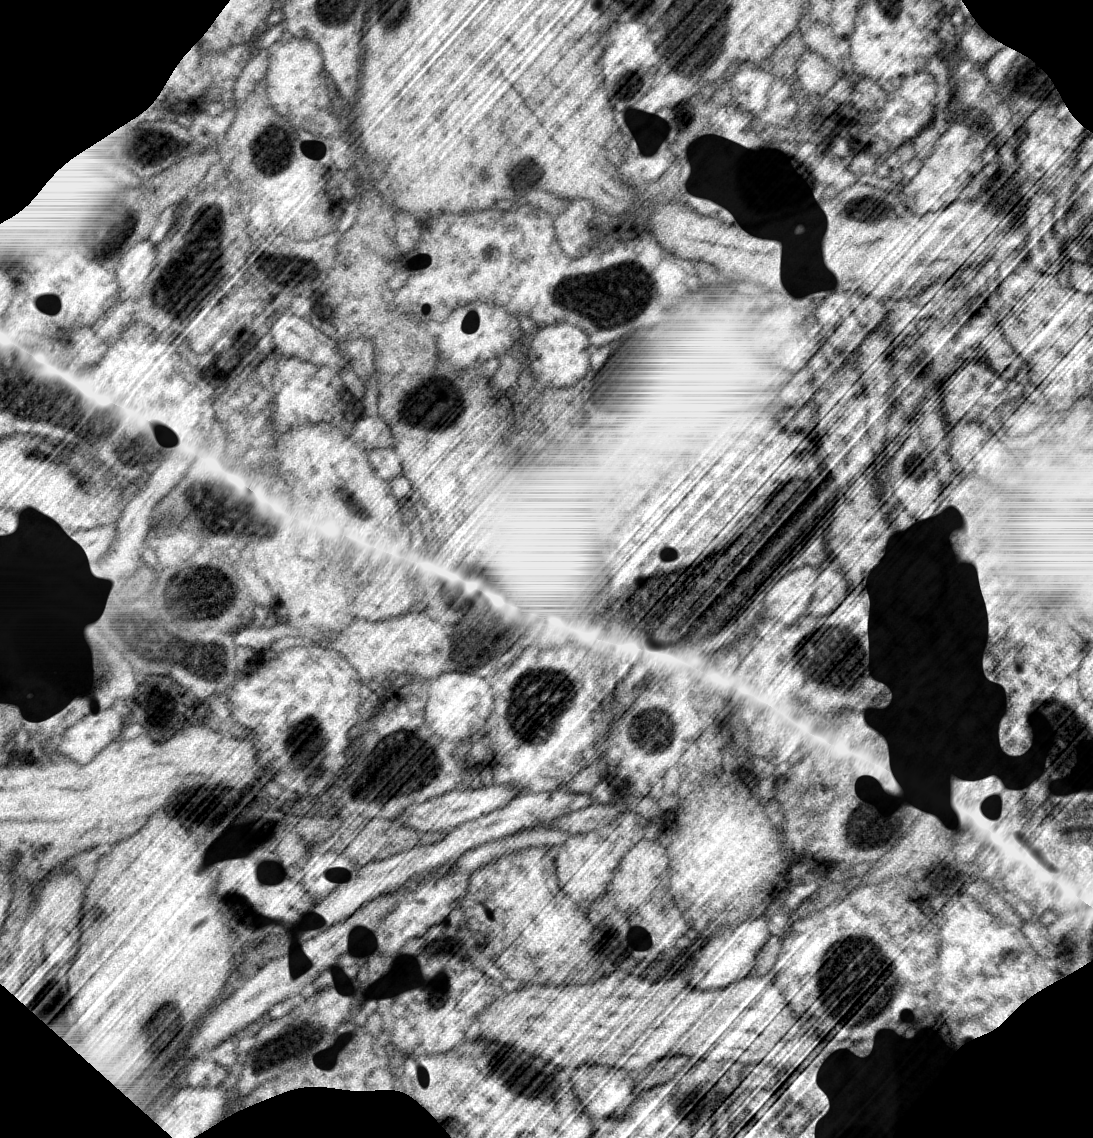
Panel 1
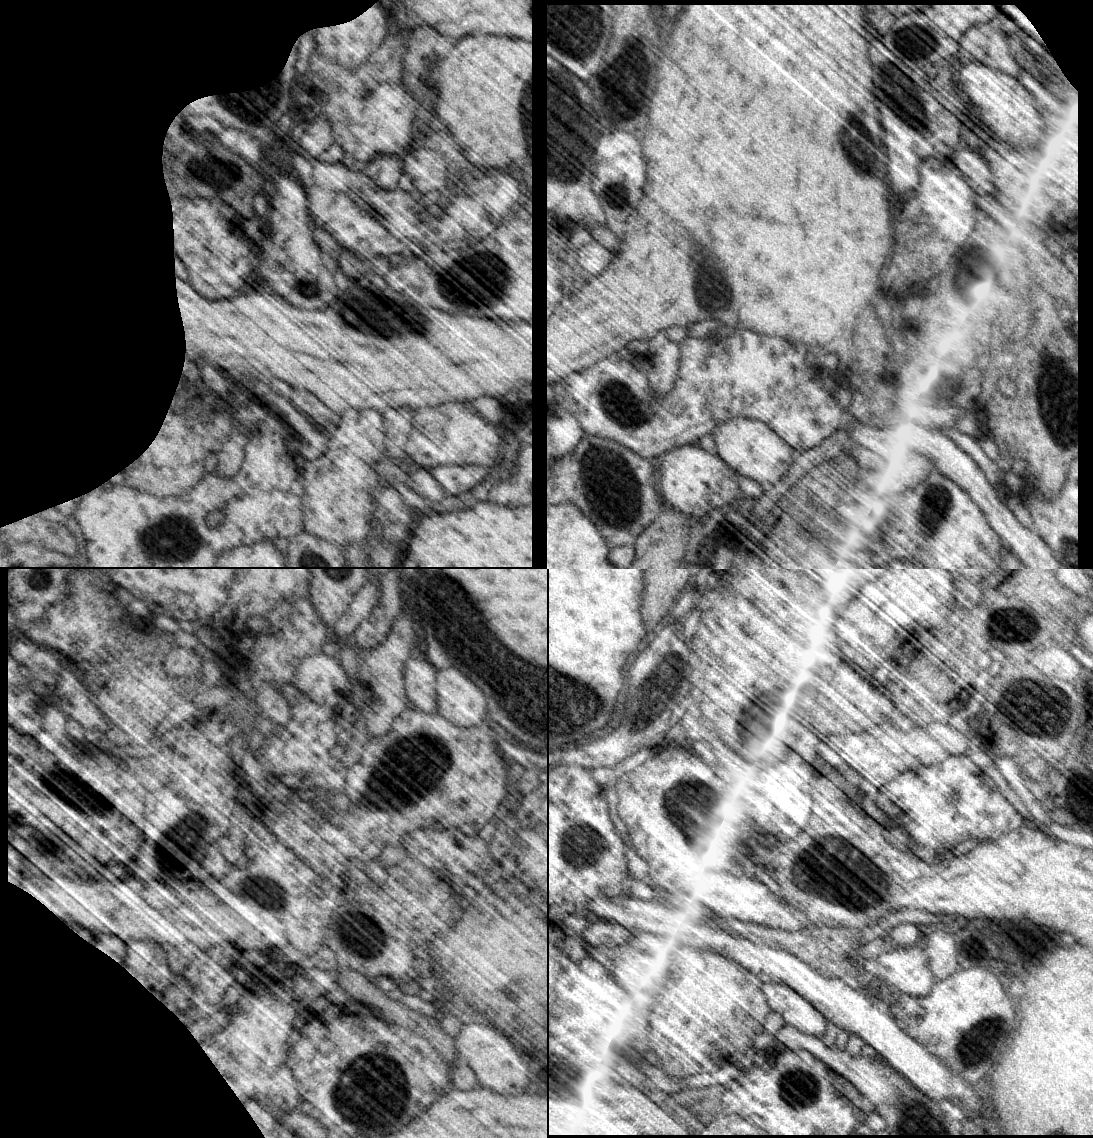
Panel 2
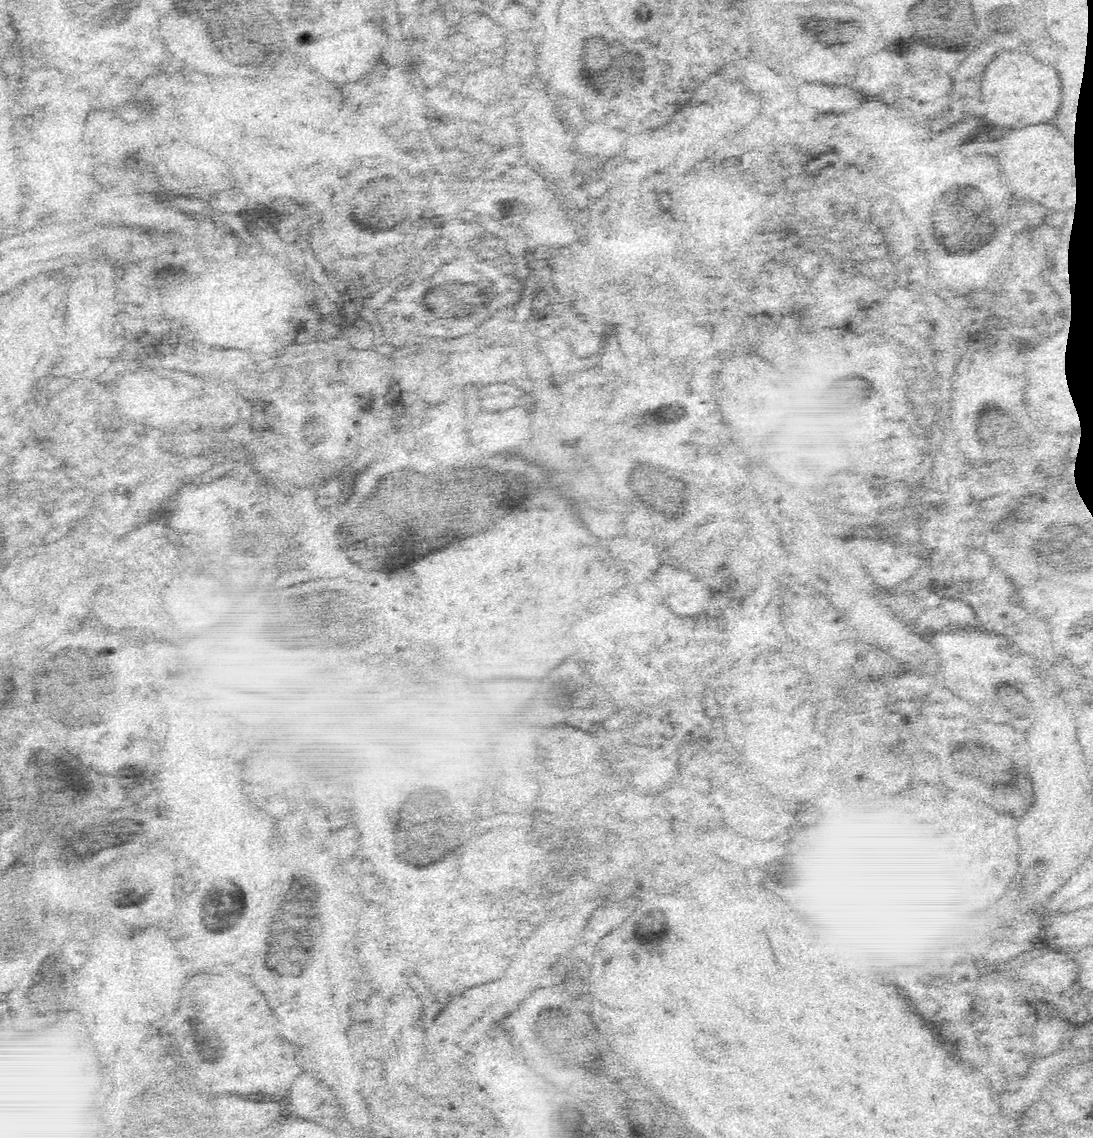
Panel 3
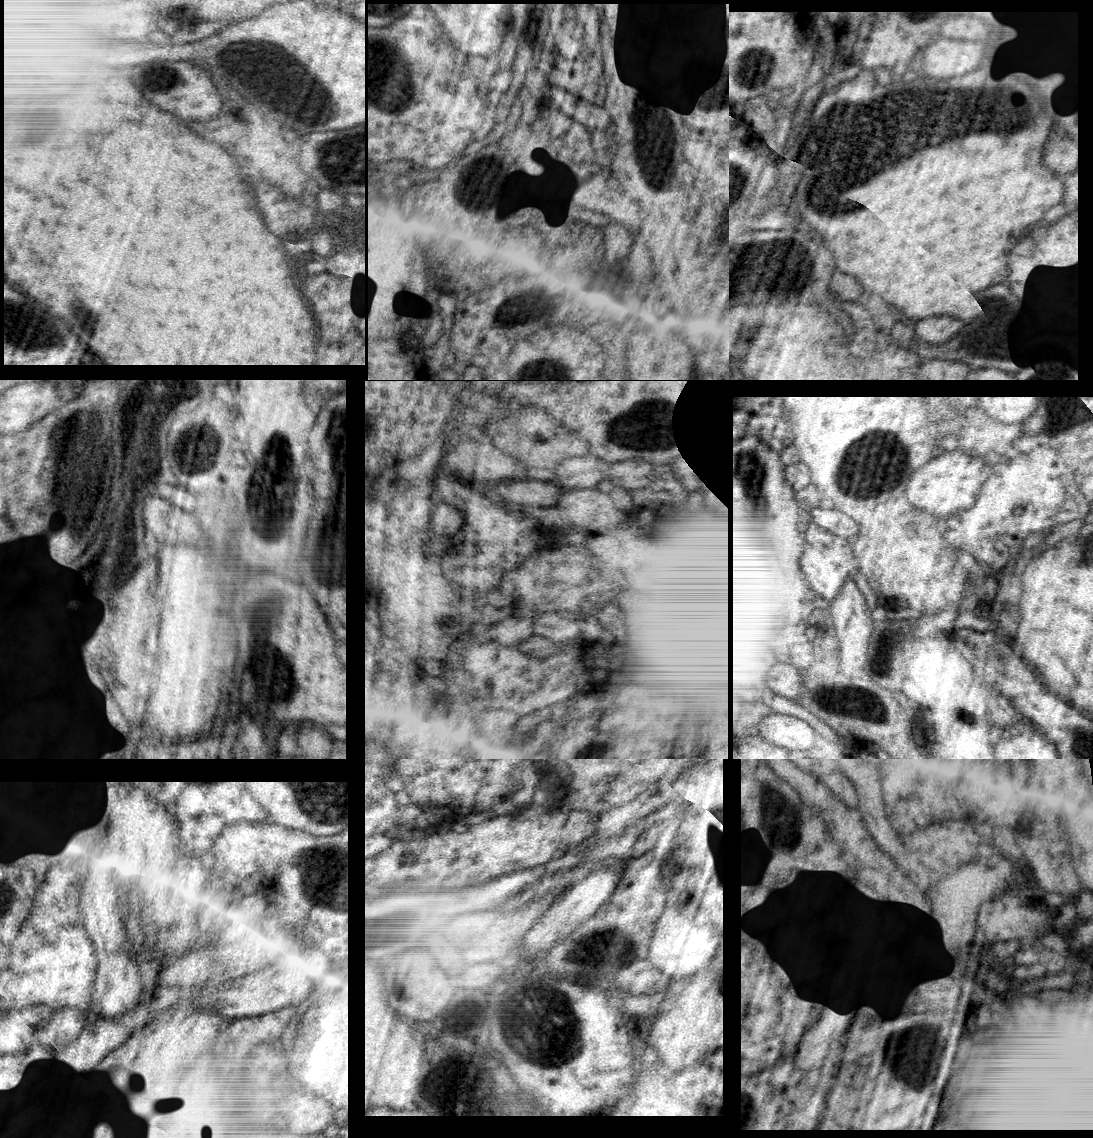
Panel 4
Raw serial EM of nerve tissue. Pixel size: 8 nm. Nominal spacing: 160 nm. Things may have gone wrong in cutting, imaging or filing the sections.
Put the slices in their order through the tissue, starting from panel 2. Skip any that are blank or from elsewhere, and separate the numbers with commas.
2, 1, 4, 3

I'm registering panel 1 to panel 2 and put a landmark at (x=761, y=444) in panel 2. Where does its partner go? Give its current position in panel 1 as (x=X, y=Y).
(x=485, y=324)

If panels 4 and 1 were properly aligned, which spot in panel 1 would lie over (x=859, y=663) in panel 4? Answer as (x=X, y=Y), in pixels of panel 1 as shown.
(x=233, y=274)

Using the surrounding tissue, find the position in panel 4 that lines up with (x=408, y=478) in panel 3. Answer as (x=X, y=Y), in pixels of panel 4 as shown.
(x=846, y=109)

